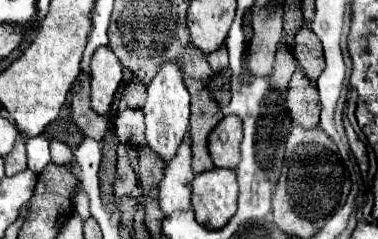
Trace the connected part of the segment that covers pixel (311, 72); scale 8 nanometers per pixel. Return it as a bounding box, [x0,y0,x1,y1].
[293,27,325,83]

